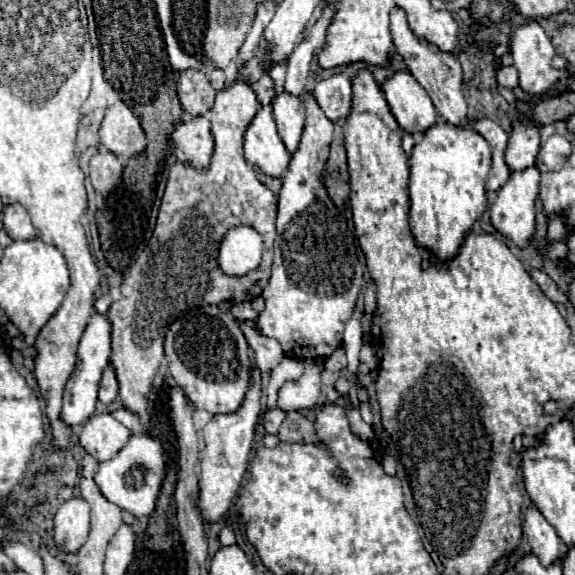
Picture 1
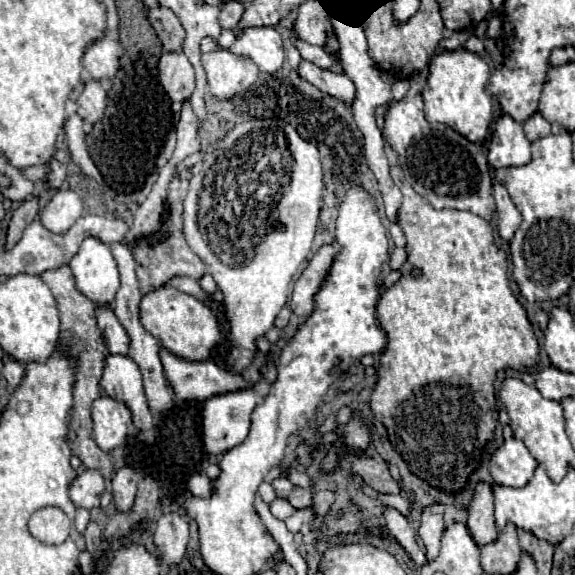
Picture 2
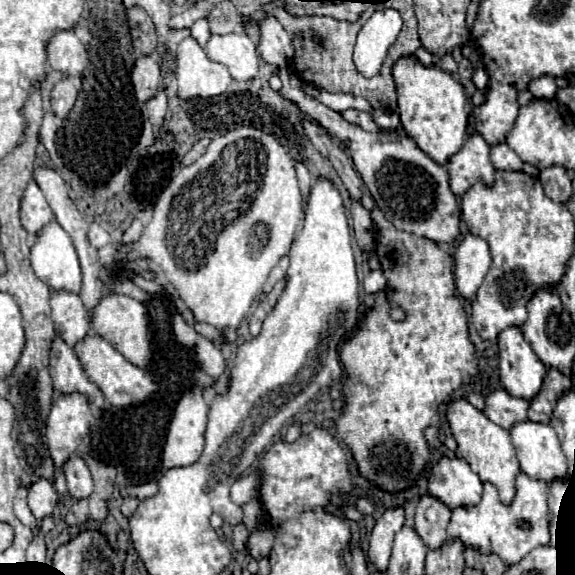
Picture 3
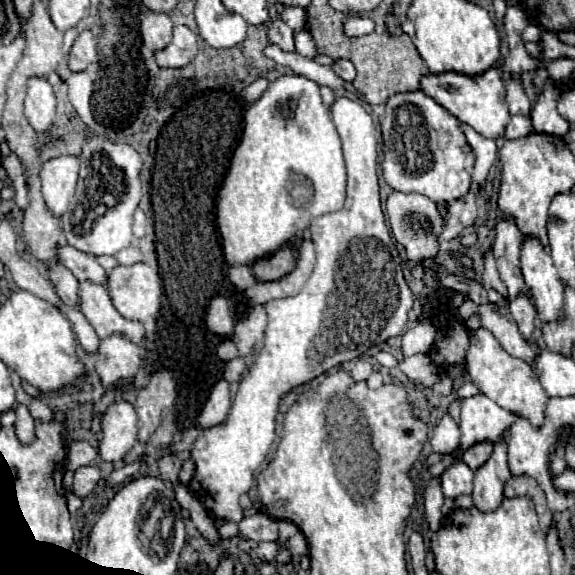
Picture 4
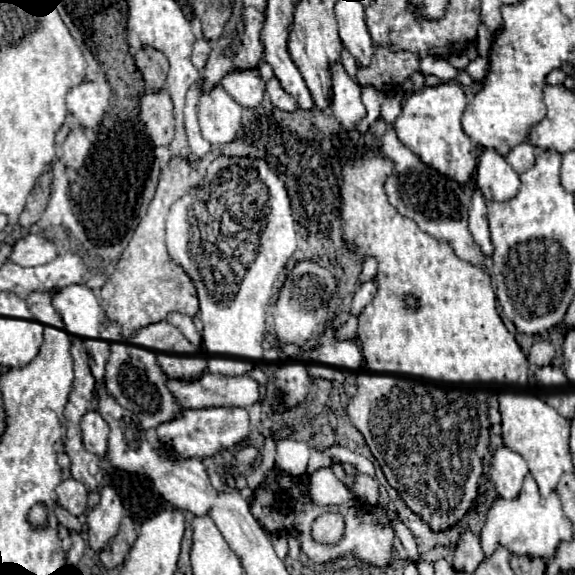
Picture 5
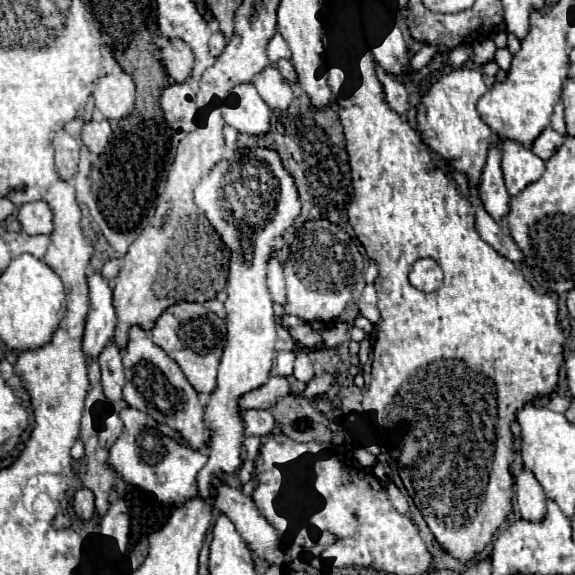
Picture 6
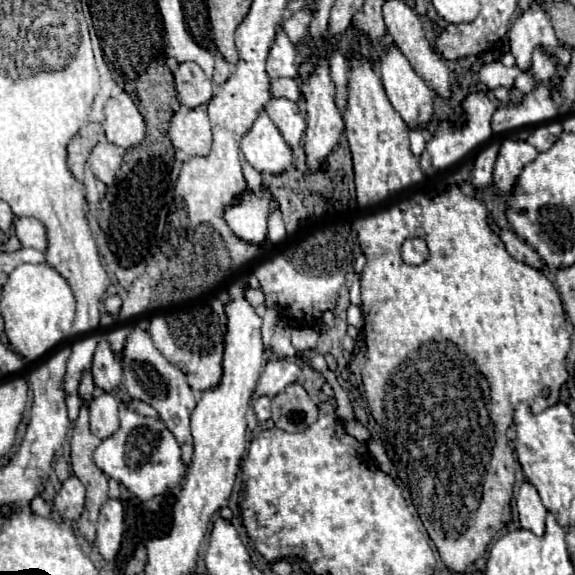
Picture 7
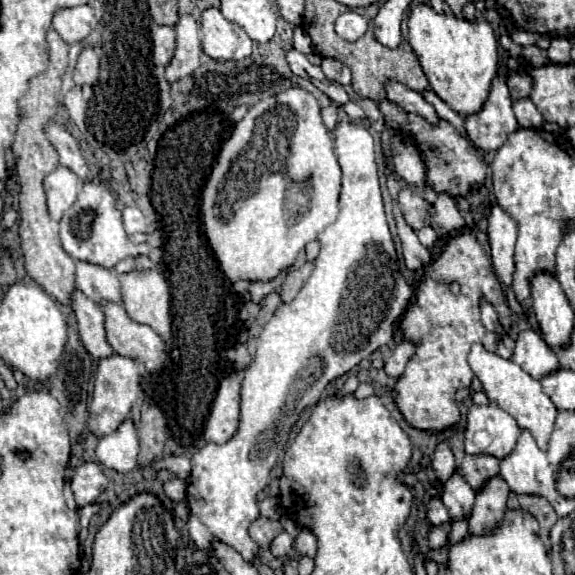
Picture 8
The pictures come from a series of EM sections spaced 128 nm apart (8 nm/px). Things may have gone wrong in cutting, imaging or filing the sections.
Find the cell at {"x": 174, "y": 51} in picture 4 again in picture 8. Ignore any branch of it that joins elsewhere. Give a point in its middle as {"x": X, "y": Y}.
{"x": 188, "y": 34}

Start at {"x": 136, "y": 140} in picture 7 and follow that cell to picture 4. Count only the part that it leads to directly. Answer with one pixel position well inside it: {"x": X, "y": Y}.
{"x": 67, "y": 7}

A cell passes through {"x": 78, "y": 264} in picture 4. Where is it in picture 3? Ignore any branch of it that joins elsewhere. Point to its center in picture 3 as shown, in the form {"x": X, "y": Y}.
{"x": 68, "y": 314}

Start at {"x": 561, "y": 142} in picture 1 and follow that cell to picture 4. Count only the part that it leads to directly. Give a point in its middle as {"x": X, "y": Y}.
{"x": 518, "y": 104}

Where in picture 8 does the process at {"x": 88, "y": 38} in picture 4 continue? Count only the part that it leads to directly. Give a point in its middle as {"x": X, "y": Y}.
{"x": 87, "y": 73}

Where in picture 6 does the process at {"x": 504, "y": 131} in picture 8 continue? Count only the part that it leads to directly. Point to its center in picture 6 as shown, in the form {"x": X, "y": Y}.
{"x": 521, "y": 167}

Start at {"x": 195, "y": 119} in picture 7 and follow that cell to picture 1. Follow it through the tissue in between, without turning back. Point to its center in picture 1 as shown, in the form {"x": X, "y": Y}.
{"x": 194, "y": 138}

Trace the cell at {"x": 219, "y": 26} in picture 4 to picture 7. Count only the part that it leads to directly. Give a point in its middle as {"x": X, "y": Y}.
{"x": 264, "y": 149}

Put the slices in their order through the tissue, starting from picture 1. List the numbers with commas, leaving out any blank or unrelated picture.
1, 7, 6, 5, 2, 3, 8, 4

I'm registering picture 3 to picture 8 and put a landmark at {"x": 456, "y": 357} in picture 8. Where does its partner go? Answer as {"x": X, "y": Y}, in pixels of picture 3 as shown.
{"x": 415, "y": 390}

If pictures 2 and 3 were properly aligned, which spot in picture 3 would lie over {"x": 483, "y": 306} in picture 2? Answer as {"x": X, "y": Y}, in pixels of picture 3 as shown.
{"x": 445, "y": 340}

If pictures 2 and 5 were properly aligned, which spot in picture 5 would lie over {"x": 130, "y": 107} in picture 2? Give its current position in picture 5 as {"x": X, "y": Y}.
{"x": 111, "y": 135}

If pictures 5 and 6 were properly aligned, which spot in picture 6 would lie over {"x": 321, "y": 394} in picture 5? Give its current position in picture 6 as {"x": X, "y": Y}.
{"x": 336, "y": 390}

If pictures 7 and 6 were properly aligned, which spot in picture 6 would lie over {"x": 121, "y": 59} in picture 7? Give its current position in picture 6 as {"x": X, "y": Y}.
{"x": 118, "y": 53}

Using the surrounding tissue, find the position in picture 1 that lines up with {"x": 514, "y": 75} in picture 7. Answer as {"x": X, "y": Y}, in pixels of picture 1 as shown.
{"x": 509, "y": 64}

